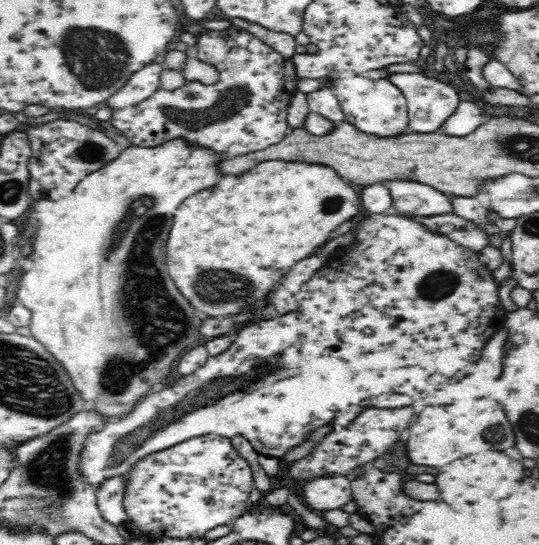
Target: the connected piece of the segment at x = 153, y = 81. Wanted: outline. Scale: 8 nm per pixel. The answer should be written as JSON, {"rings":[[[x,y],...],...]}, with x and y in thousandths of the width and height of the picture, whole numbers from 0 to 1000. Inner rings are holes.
{"rings":[[[282,114],[260,130],[247,134],[236,156],[199,182],[199,194],[208,202],[226,200],[256,193],[269,182],[276,182],[297,161],[297,139],[304,127],[304,117]]]}

